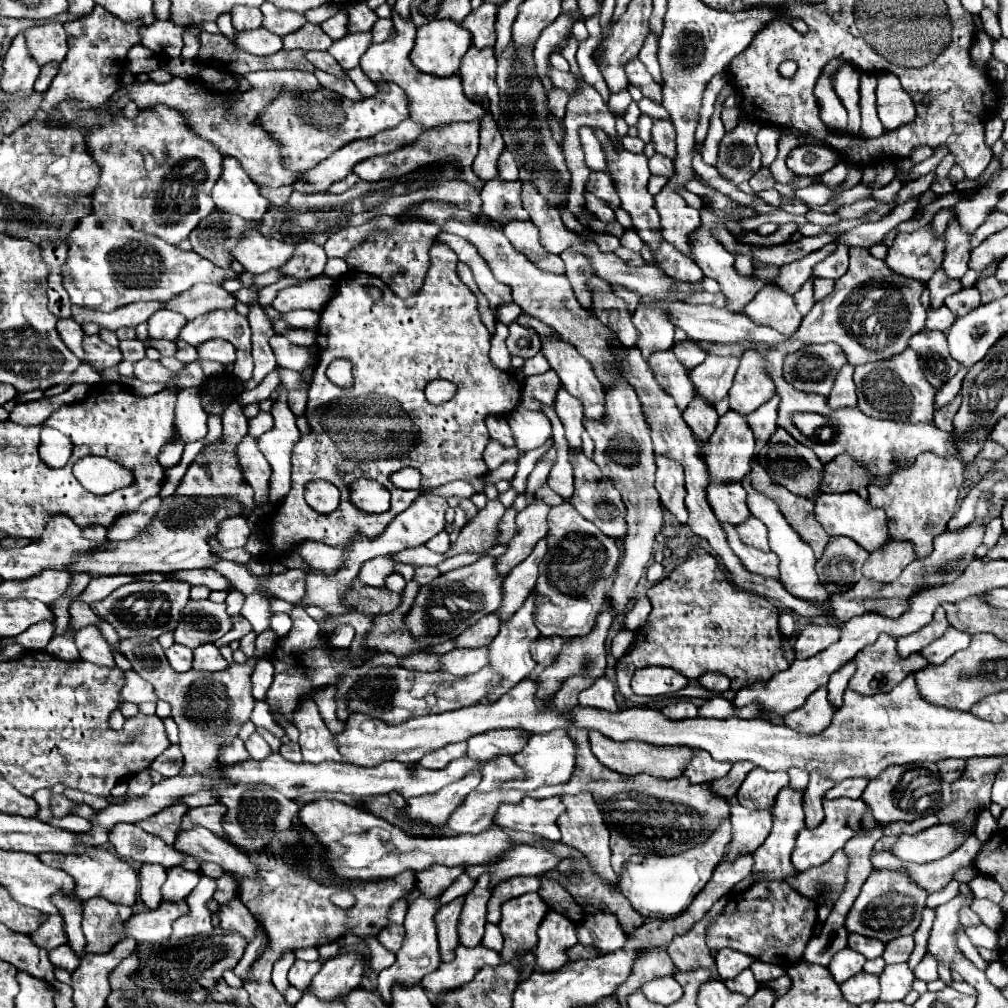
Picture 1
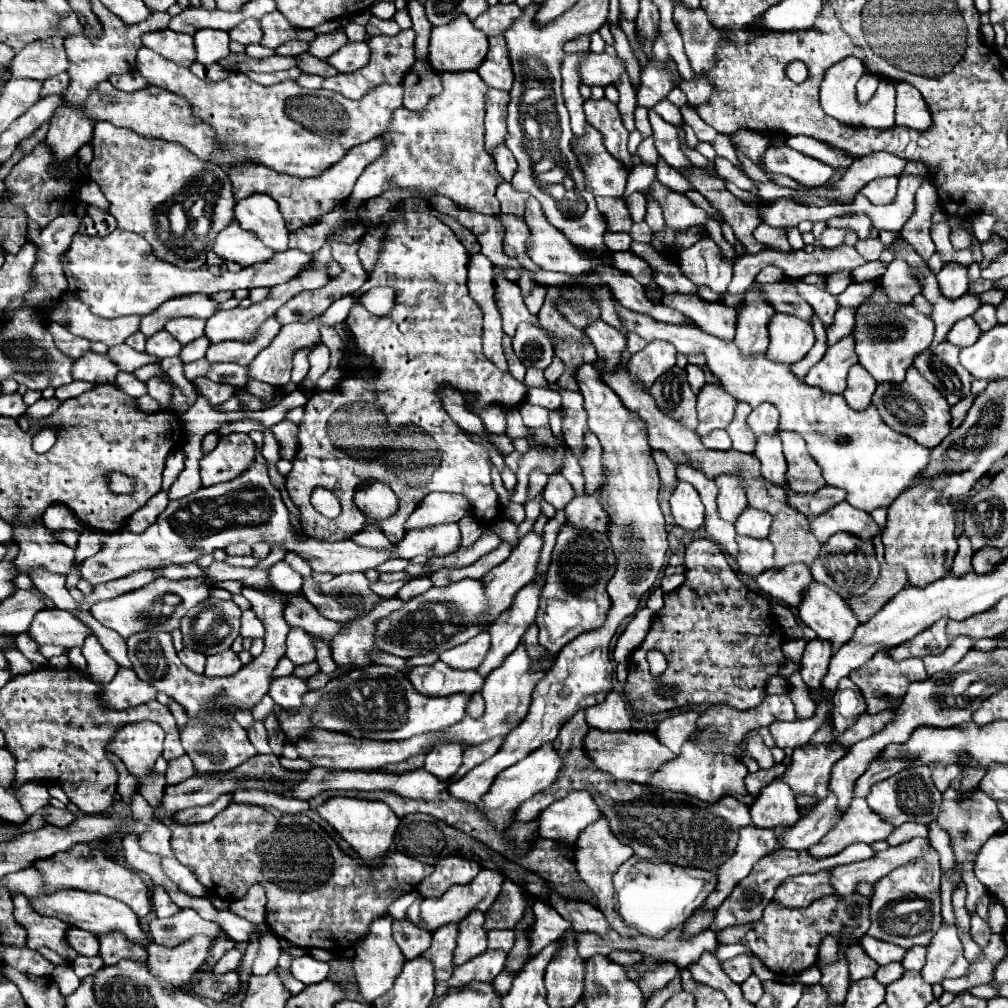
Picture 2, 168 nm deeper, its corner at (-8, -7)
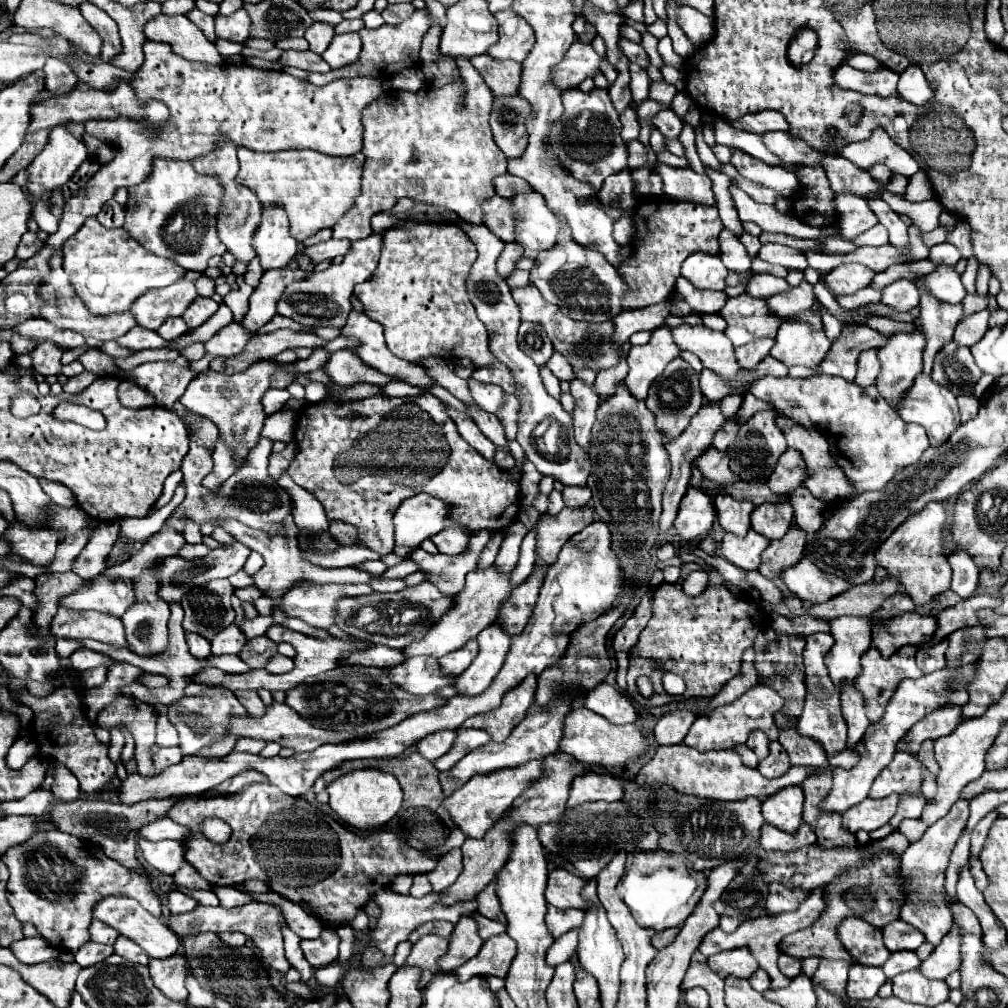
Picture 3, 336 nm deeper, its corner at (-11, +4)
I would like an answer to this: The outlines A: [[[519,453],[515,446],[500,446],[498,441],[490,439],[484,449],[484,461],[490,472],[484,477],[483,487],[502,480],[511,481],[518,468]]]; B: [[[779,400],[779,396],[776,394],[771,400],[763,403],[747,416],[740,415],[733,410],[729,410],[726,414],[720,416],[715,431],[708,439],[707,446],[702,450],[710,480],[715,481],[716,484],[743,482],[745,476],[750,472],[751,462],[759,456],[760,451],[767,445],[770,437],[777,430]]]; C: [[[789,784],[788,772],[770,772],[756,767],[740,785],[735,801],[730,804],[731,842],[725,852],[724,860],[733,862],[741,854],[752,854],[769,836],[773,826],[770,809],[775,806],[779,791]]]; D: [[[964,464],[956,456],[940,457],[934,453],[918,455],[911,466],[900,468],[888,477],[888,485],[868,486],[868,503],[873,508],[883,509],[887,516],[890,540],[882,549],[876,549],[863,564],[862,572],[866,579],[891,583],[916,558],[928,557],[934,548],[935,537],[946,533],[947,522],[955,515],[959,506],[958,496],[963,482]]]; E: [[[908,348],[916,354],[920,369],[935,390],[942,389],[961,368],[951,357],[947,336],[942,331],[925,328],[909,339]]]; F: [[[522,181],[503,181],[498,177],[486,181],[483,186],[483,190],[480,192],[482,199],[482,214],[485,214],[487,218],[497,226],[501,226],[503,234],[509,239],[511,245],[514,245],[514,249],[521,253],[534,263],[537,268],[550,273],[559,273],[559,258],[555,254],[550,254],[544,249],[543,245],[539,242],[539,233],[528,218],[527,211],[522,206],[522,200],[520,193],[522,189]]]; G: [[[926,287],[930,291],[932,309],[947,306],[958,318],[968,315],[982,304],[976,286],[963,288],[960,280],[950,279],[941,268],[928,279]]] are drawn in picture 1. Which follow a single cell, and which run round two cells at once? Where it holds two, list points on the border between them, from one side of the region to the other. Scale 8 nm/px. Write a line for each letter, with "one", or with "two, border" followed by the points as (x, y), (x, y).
A: two, border (517, 458), (505, 460), (490, 471)
B: two, border (746, 416), (746, 423), (754, 439), (753, 454), (755, 456)
C: two, border (735, 801), (749, 809), (769, 810)
D: two, border (890, 540), (908, 541), (912, 545), (916, 557)
E: one
F: two, border (528, 219), (511, 219), (500, 225)
G: two, border (963, 288), (950, 295), (943, 302), (944, 305)

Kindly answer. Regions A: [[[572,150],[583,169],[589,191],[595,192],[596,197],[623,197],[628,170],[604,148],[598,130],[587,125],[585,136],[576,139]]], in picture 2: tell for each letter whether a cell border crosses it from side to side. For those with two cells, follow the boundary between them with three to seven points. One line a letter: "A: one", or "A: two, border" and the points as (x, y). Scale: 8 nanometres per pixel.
A: one

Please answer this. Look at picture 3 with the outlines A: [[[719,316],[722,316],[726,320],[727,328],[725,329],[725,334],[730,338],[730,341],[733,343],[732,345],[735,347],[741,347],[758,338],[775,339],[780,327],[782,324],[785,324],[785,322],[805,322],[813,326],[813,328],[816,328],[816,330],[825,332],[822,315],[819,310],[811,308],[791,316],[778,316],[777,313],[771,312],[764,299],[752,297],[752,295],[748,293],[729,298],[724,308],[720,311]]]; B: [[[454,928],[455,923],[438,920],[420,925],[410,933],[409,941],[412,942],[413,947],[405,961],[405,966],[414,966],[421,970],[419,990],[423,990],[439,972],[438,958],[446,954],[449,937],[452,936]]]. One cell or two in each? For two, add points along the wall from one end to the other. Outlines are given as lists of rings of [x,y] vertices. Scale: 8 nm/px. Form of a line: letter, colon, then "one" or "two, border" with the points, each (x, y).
A: one
B: two, border (448, 939), (431, 933), (422, 936), (413, 944)

